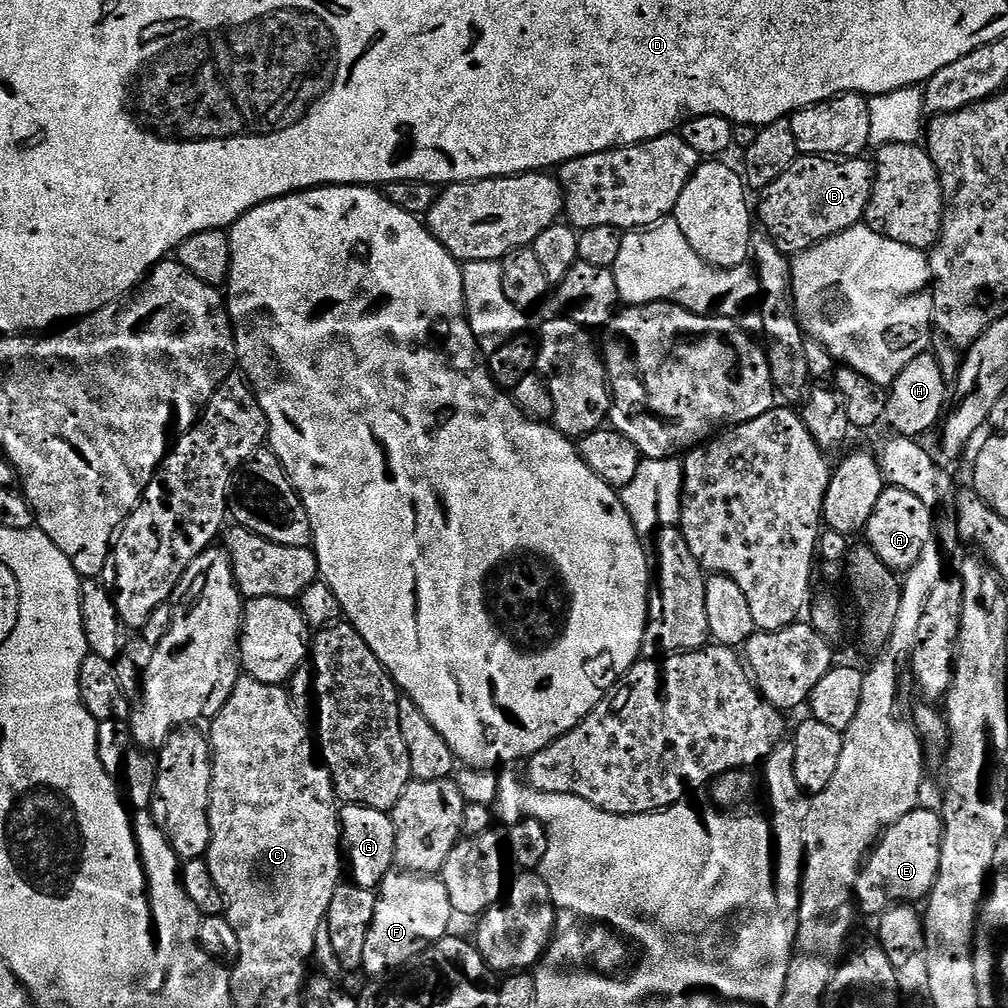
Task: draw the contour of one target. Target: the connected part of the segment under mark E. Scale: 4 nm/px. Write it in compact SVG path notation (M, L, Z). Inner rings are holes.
M921 806L888 825L860 868L854 889L857 909L876 918L887 908L897 907L898 902L923 901L928 897L938 878L943 833L944 819L935 807Z

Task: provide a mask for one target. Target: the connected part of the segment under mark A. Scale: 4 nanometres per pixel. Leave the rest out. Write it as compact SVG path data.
M891 486L885 487L884 493L882 494L882 498L878 498L878 506L874 506L874 514L870 514L870 522L868 523L868 527L866 529L866 543L872 547L874 550L874 554L878 554L878 558L882 558L882 562L887 568L891 568L893 573L903 574L914 566L914 562L918 562L918 558L922 554L922 550L926 550L926 546L928 544L933 543L934 540L934 524L932 528L932 516L934 516L933 509L928 508L926 506L926 502L922 502L922 498L917 498L915 494L910 494L906 490L902 490L901 488L894 488Z

